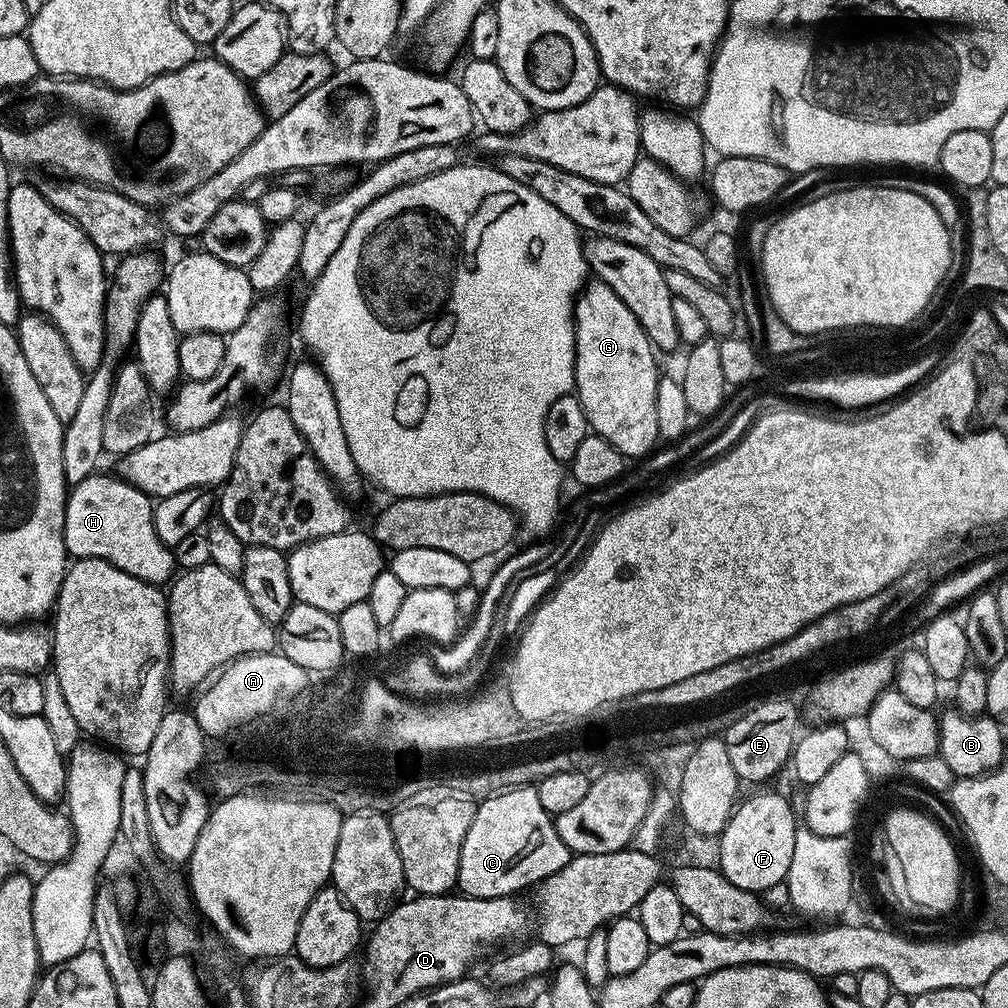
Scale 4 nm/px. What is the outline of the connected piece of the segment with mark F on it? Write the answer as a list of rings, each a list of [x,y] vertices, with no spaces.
[[[760,792],[737,803],[732,817],[718,837],[720,873],[734,886],[747,892],[763,894],[768,887],[782,883],[790,870],[794,855],[794,838],[798,827],[792,804],[776,792]]]

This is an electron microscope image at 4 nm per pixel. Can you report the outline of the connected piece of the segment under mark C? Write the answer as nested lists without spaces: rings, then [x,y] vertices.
[[[516,787],[479,801],[462,842],[458,888],[474,898],[516,896],[550,874],[558,874],[574,853],[558,838],[555,819],[538,802],[535,787]]]

